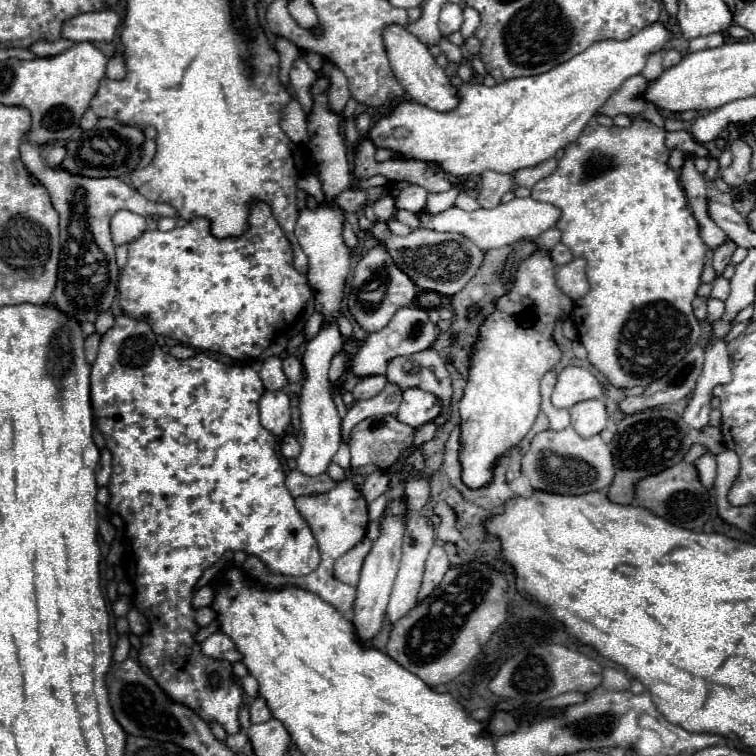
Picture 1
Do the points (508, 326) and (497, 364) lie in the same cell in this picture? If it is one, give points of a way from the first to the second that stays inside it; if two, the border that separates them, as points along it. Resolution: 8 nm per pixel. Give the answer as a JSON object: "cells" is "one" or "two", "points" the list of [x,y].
{"cells":"one","points":[[504,359]]}

